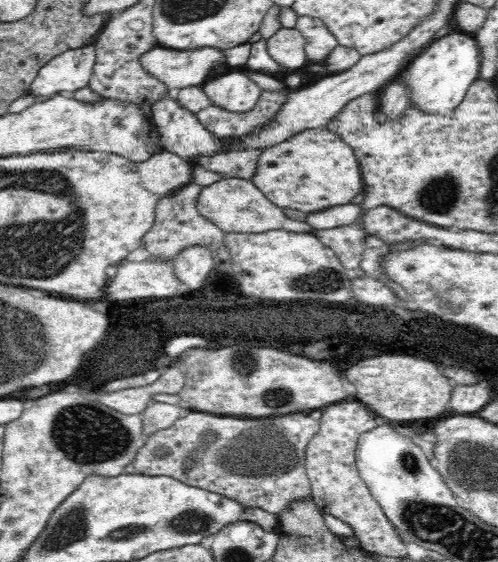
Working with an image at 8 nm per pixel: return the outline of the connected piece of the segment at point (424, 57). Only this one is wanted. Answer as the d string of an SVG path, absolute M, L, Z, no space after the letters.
M454 32L439 38L429 47L417 55L401 72L404 75L404 82L410 88L410 100L414 106L418 106L420 110L431 115L447 115L451 114L455 106L461 104L461 100L465 98L469 86L480 78L480 48L478 42L474 40L472 34L463 32Z

